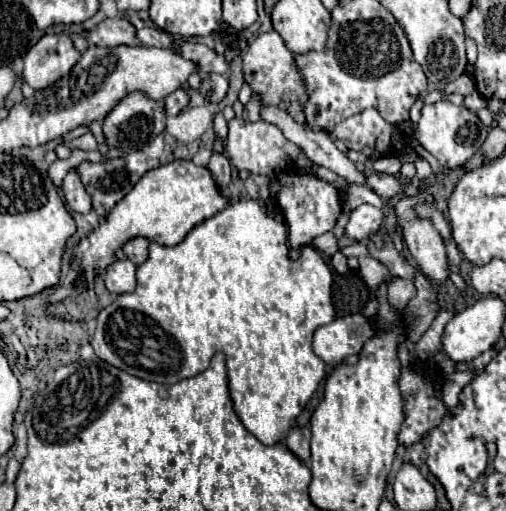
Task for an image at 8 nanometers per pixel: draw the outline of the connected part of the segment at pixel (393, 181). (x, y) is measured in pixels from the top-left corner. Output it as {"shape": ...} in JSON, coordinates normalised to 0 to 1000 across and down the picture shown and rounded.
{"shape":[[[743,337],[743,341],[727,344],[727,360],[755,387],[775,387],[775,384],[787,384],[787,380],[802,380],[802,360],[787,344]]]}

